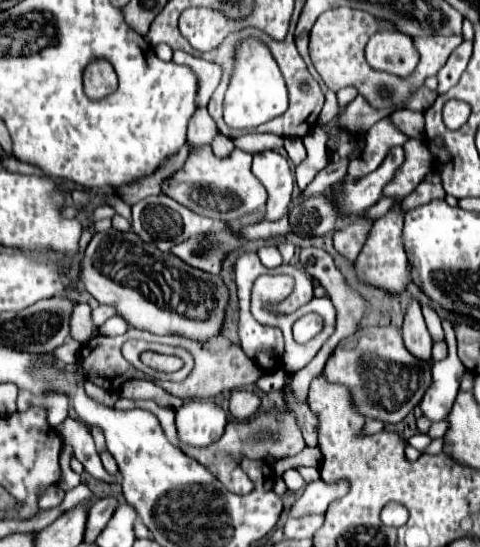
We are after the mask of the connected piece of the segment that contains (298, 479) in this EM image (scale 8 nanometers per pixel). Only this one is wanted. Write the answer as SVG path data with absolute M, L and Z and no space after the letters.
M289 469L289 471L285 471L285 475L283 475L283 481L285 481L287 489L289 489L289 491L293 491L293 493L305 487L305 479L303 479L303 477L301 477L301 473L299 473L299 471L295 471L295 469Z

